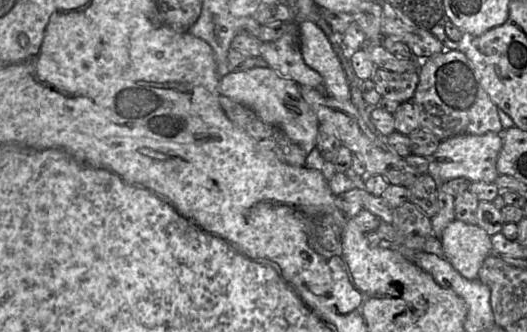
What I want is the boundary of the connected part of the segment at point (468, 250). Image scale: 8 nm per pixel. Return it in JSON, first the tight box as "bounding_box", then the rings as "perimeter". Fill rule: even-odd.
{"bounding_box":[440,221,492,280],"perimeter":[[[452,221],[440,236],[445,259],[466,279],[477,280],[487,256],[492,254],[491,236],[477,225]]]}

